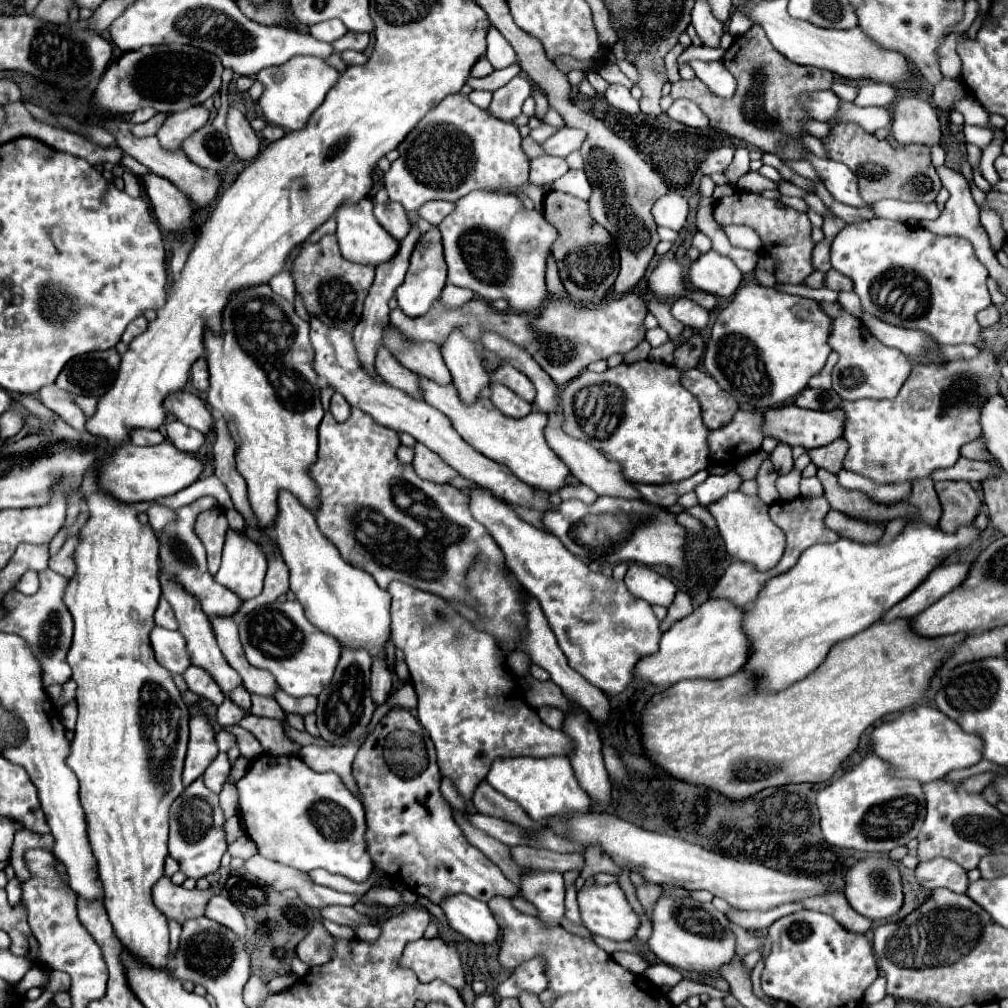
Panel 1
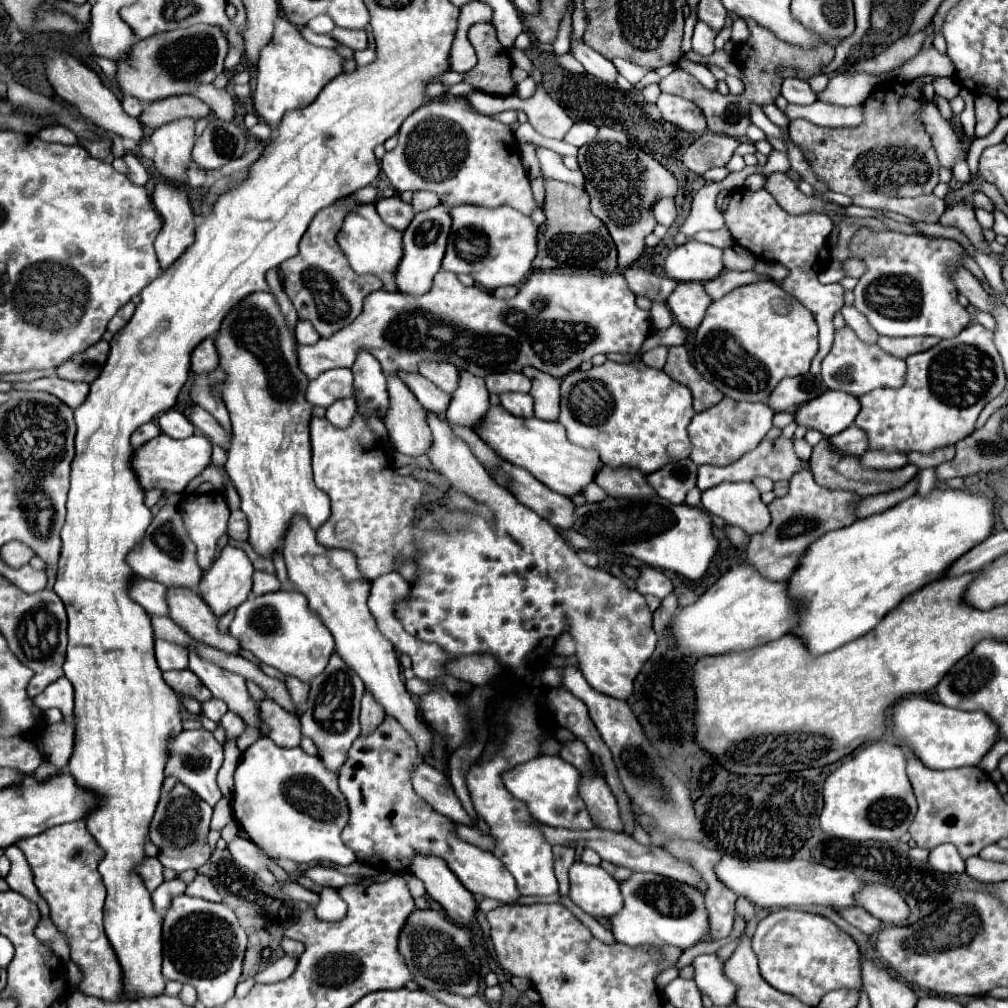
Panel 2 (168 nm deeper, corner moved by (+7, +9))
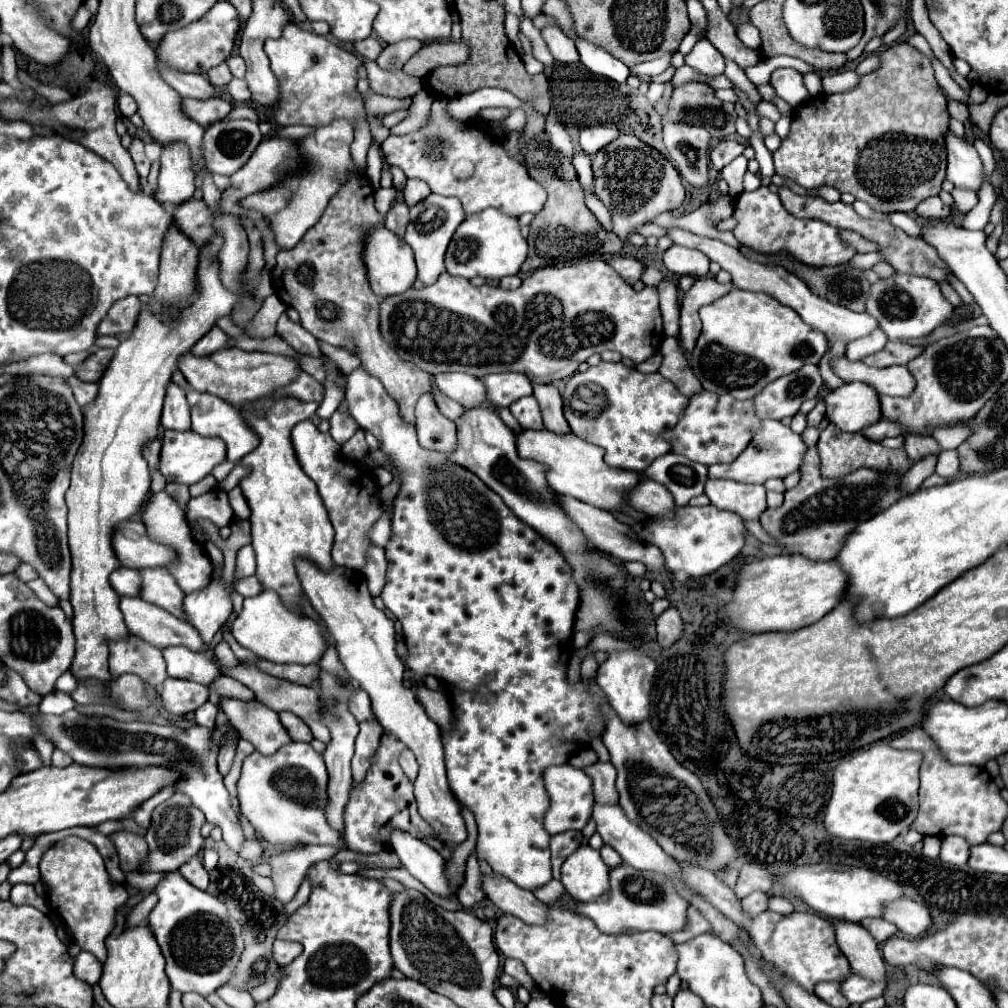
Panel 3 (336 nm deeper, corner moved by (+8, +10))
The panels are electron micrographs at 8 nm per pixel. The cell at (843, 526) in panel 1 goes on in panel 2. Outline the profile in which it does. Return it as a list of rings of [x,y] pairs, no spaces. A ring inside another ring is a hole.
[[[918,476],[912,478],[912,482],[904,484],[900,490],[892,490],[892,492],[886,492],[886,494],[876,494],[876,496],[862,498],[856,504],[856,514],[858,514],[858,518],[866,518],[868,514],[872,516],[872,514],[884,512],[890,506],[896,506],[898,502],[902,502],[902,500],[910,498],[912,494],[916,494],[916,488],[918,488]]]

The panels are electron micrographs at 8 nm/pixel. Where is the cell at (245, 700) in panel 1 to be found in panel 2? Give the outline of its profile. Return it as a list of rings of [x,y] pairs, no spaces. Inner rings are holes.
[[[224,716],[222,720],[220,720],[220,724],[224,726],[224,730],[226,730],[226,740],[238,740],[240,738],[240,734],[244,732],[244,722],[238,718],[238,716]]]

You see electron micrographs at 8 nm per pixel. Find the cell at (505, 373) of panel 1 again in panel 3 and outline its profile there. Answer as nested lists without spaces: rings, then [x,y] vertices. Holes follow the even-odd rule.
[[[499,373],[481,379],[487,389],[487,399],[497,407],[509,407],[519,397],[531,395],[531,383],[521,373]]]

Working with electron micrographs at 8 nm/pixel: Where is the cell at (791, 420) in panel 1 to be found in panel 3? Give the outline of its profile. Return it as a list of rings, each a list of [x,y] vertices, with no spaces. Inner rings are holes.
[[[845,383],[829,391],[823,401],[827,407],[825,417],[841,431],[855,433],[879,421],[879,399],[869,385]]]

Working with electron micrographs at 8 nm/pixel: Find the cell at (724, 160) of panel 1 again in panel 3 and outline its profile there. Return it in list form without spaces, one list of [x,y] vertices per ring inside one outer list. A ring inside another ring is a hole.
[[[723,139],[719,141],[715,147],[709,149],[709,161],[711,165],[719,171],[723,169],[727,163],[731,163],[735,157],[739,157],[743,153],[745,145],[739,143],[739,141],[733,141],[733,139]]]

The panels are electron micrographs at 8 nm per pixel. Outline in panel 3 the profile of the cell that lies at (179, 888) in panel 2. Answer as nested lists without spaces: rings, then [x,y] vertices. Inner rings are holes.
[[[149,893],[139,905],[135,905],[135,909],[129,913],[129,917],[127,917],[127,925],[139,925],[139,923],[143,923],[145,919],[147,919],[147,915],[151,913],[151,909],[157,905],[157,901],[159,901],[159,897],[155,895],[155,893]]]

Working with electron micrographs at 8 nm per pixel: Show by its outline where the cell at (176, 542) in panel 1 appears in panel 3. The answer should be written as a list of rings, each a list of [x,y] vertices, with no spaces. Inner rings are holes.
[[[131,519],[121,523],[113,535],[113,549],[121,565],[131,569],[167,567],[177,561],[173,547],[153,541],[147,535],[143,521]]]

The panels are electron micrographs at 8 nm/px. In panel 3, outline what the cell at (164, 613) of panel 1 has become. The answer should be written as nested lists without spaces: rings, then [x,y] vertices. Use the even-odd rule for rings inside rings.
[[[119,567],[111,573],[111,585],[121,597],[139,597],[141,595],[141,575],[137,569]]]

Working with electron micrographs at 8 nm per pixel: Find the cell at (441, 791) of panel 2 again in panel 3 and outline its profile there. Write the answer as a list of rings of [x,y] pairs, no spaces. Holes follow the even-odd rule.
[[[405,749],[405,751],[401,753],[401,757],[399,757],[399,763],[401,763],[403,773],[405,773],[405,775],[409,777],[409,781],[413,783],[413,781],[417,779],[417,769],[419,769],[419,765],[417,765],[417,761],[415,761],[413,753],[411,753],[409,749]]]

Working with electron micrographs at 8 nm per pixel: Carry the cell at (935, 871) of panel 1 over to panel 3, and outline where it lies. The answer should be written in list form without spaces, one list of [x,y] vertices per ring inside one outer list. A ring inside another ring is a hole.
[[[955,835],[943,837],[939,859],[945,861],[945,863],[951,863],[951,865],[967,863],[967,859],[969,859],[969,845],[967,845],[967,841],[963,841],[963,837],[955,837]]]

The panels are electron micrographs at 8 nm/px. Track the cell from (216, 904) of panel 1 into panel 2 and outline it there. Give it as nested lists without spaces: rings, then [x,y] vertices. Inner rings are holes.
[[[196,874],[196,878],[186,886],[186,894],[198,896],[198,898],[204,898],[204,900],[210,900],[210,902],[222,902],[222,896],[218,894],[218,890],[210,882],[210,878],[204,876],[204,874]]]

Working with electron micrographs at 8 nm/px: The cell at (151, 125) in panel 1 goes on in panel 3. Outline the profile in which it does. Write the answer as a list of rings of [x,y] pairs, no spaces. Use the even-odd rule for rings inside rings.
[[[215,97],[215,99],[207,99],[207,101],[195,101],[195,99],[183,99],[181,101],[181,109],[183,113],[197,121],[199,125],[207,127],[223,117],[229,115],[229,111],[233,109],[233,105],[221,97]]]

